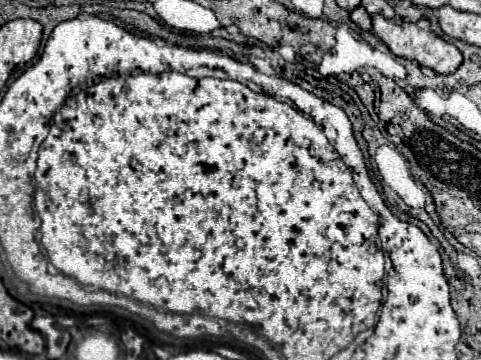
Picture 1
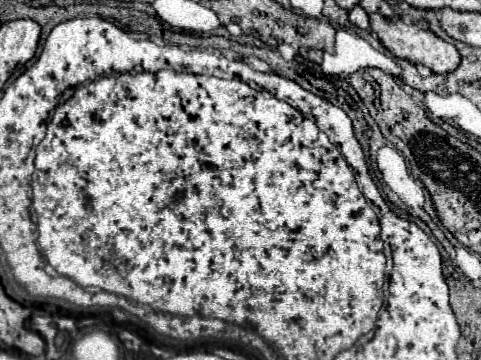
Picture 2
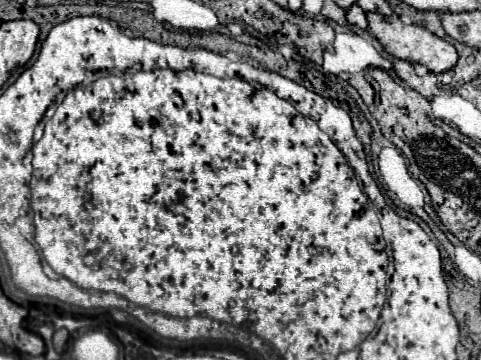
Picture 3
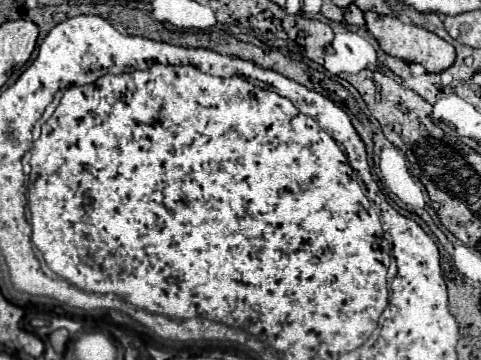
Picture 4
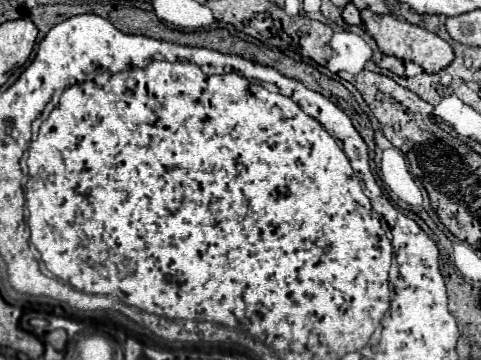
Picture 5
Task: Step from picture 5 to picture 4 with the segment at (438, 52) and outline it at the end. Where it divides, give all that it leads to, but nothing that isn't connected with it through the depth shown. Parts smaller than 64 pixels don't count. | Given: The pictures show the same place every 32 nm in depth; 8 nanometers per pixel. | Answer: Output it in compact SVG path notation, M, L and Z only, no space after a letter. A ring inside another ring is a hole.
M370 10L364 12L364 20L366 20L368 32L378 40L382 52L386 52L390 56L396 56L404 62L422 64L426 68L426 72L442 72L444 68L452 66L452 60L456 60L454 46L448 44L446 40L442 40L440 36L436 36L434 32L428 32L428 30L424 30L420 26L414 26L414 24L404 24L392 14L390 16L380 16L380 14L370 12Z

